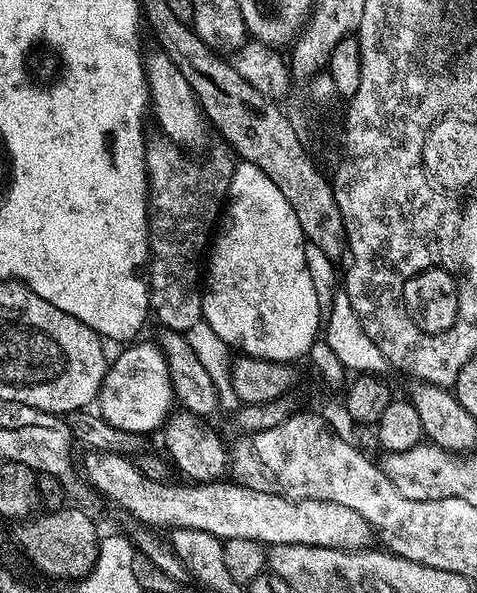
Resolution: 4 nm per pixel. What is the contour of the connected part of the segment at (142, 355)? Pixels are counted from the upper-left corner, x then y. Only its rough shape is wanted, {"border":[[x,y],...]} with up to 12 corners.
{"border":[[155,341],[125,345],[98,395],[100,417],[129,436],[174,410]]}

